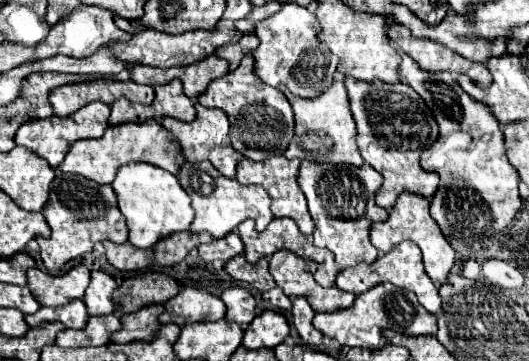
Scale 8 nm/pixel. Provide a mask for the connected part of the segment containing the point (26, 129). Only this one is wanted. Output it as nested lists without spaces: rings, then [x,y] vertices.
[[[90,102],[88,106],[76,110],[76,114],[70,114],[66,118],[60,118],[60,116],[50,116],[50,118],[44,118],[44,120],[34,118],[34,120],[28,120],[20,126],[20,130],[16,132],[16,144],[26,146],[28,150],[38,154],[40,158],[46,158],[52,168],[56,168],[64,160],[66,152],[70,150],[70,146],[76,140],[100,138],[104,134],[104,130],[108,128],[108,116],[110,116],[110,106],[108,104]]]

